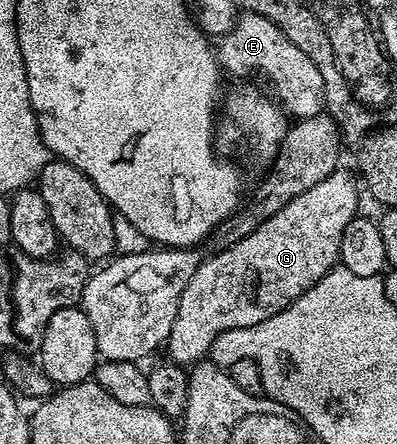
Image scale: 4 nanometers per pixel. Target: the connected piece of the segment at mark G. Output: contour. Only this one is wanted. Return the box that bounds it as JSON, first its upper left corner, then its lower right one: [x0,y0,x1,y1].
[166,169,360,365]

